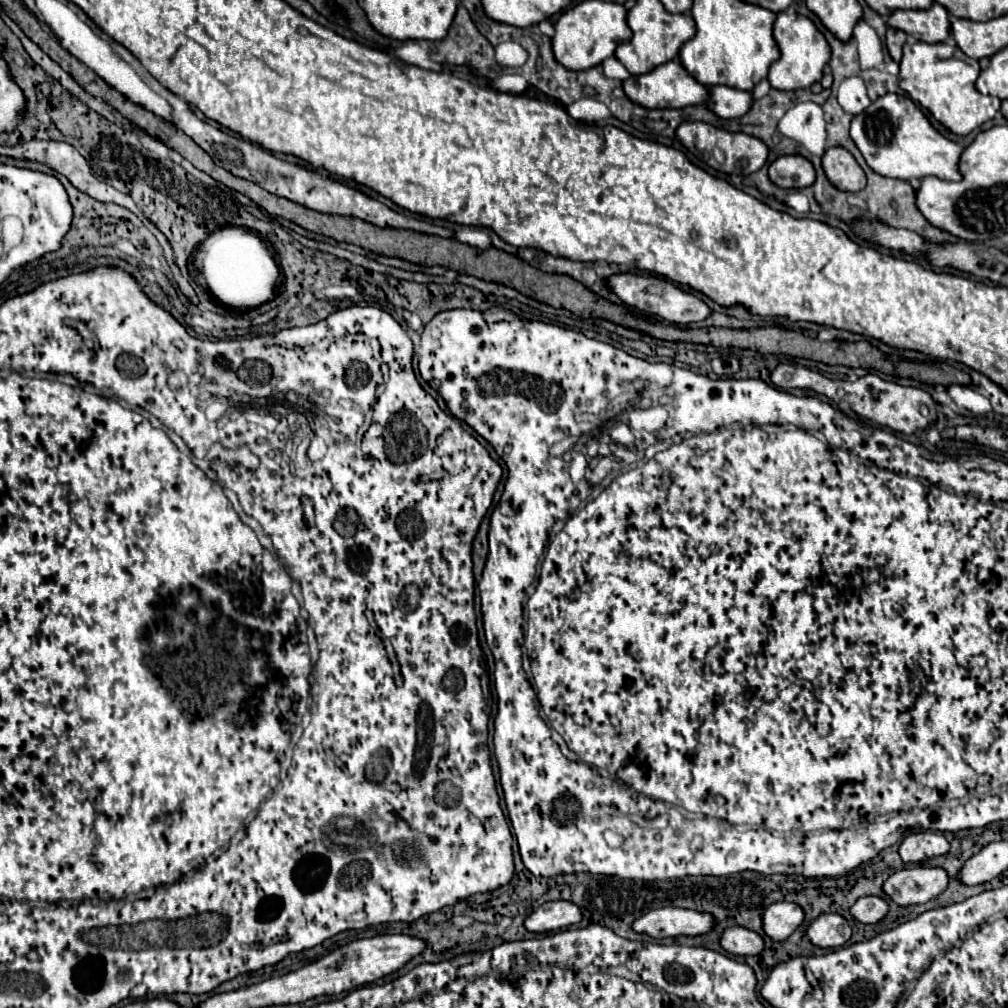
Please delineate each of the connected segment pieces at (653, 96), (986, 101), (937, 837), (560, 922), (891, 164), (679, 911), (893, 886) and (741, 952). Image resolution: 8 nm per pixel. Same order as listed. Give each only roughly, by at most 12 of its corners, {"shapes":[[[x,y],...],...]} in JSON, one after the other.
{"shapes":[[[678,60],[630,76],[622,90],[644,108],[708,100]],[[904,44],[898,86],[952,134],[995,117],[954,44]],[[916,832],[902,840],[906,864],[942,856],[950,844],[942,834]],[[568,900],[542,904],[526,920],[530,932],[564,930],[582,920]],[[908,96],[852,118],[866,164],[900,180],[960,178],[964,146]],[[658,908],[632,928],[652,938],[702,936],[716,926],[708,912]],[[904,868],[884,882],[900,906],[924,904],[948,886],[944,868]],[[748,928],[724,930],[720,944],[736,956],[756,956],[764,938]]]}

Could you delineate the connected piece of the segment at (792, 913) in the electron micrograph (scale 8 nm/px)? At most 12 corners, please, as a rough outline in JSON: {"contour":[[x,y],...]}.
{"contour":[[794,902],[770,904],[764,932],[774,942],[786,940],[804,920]]}

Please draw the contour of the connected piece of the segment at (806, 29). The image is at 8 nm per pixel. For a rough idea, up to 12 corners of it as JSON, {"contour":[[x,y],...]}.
{"contour":[[780,12],[772,30],[780,58],[776,90],[810,88],[828,64],[814,22]]}

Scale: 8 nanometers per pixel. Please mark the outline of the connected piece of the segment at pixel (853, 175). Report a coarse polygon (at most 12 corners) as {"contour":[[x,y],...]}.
{"contour":[[828,148],[822,168],[842,192],[866,186],[862,168],[844,148]]}

